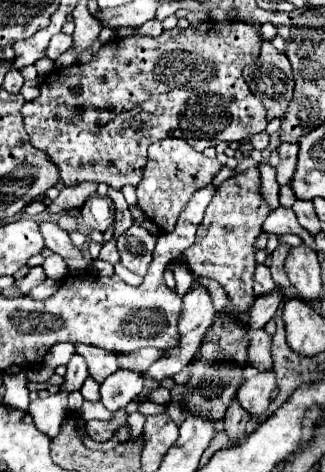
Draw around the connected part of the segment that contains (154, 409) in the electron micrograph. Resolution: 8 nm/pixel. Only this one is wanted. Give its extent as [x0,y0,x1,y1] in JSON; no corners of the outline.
[139,402,167,415]

